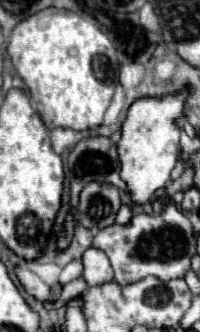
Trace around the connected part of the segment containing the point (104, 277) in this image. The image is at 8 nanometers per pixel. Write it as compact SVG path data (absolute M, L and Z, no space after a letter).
M89 247L83 257L83 277L87 281L87 285L101 285L105 281L113 281L113 269L109 265L109 259L103 251L99 251L97 247Z

